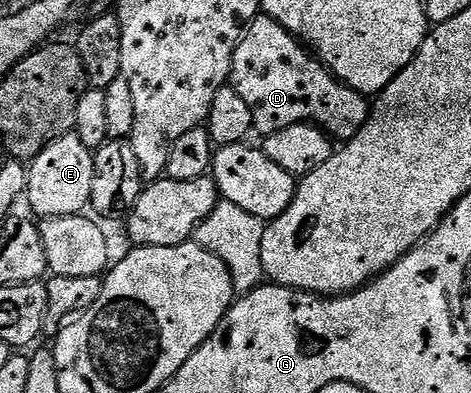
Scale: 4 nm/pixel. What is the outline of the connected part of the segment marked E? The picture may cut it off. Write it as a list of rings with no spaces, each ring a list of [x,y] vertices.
[[[73,130],[58,136],[30,161],[25,204],[36,217],[77,216],[88,211],[93,194],[95,153]]]

